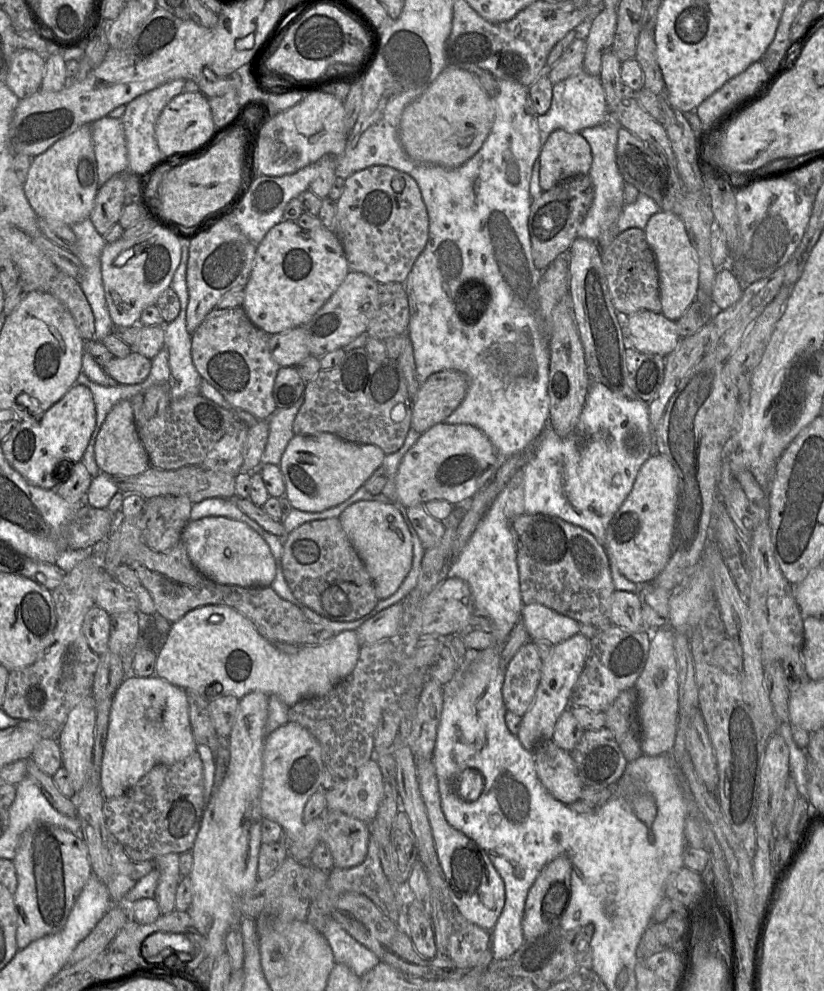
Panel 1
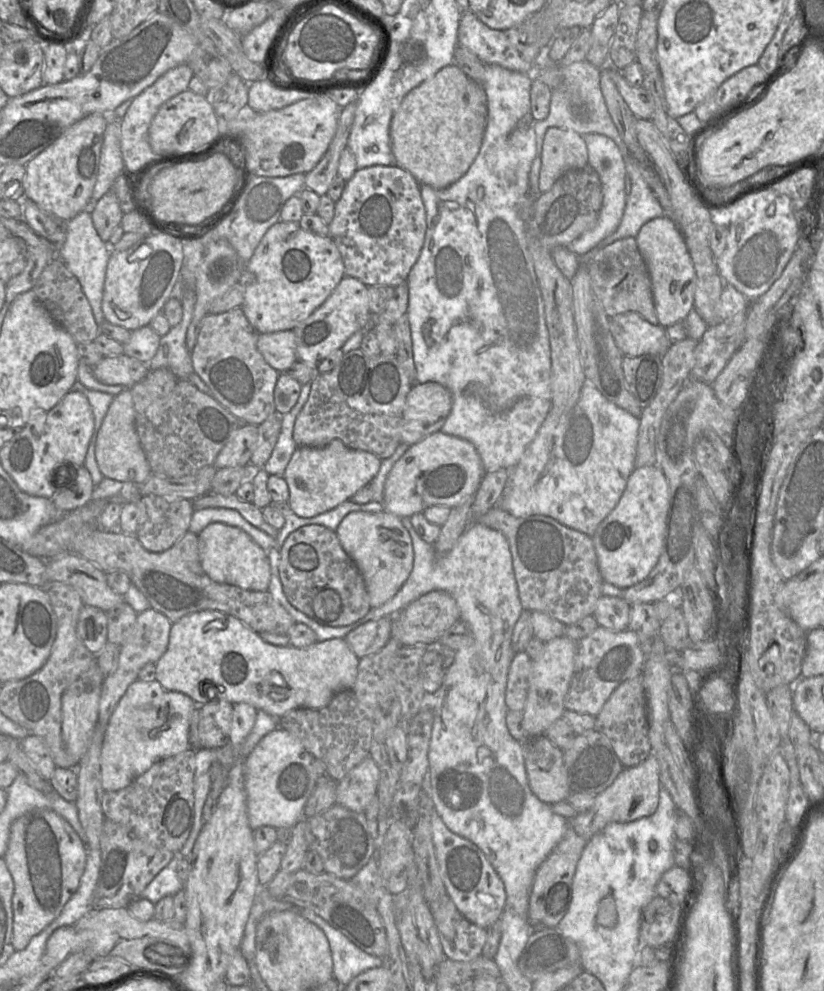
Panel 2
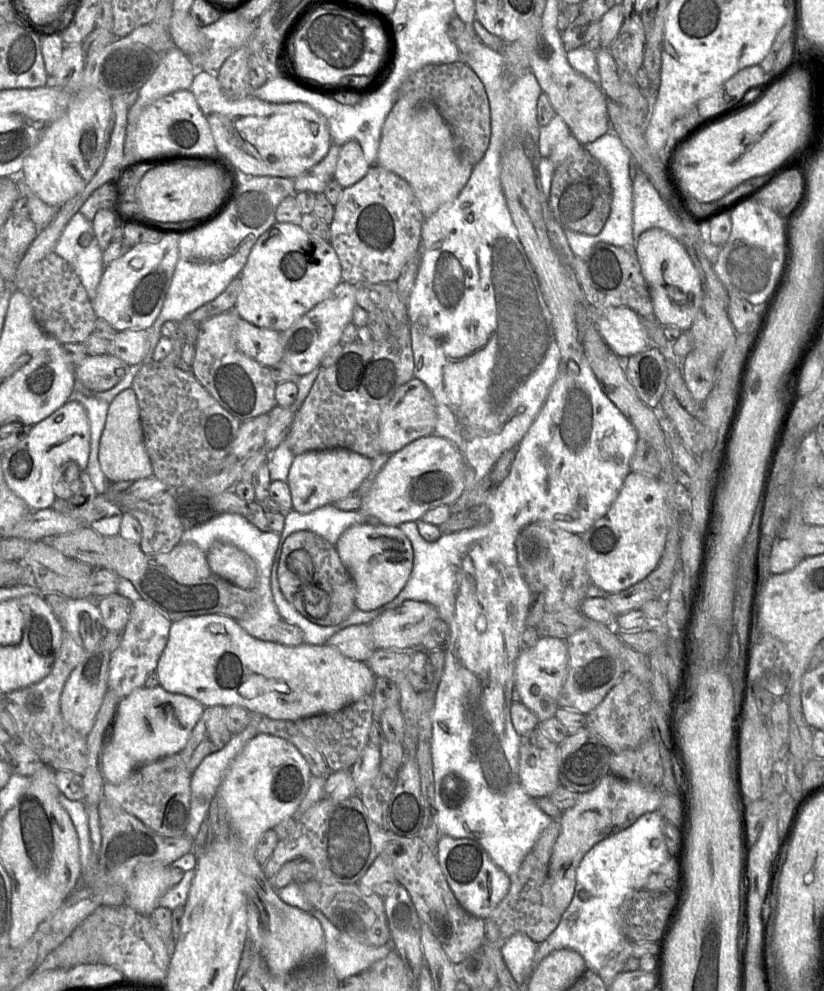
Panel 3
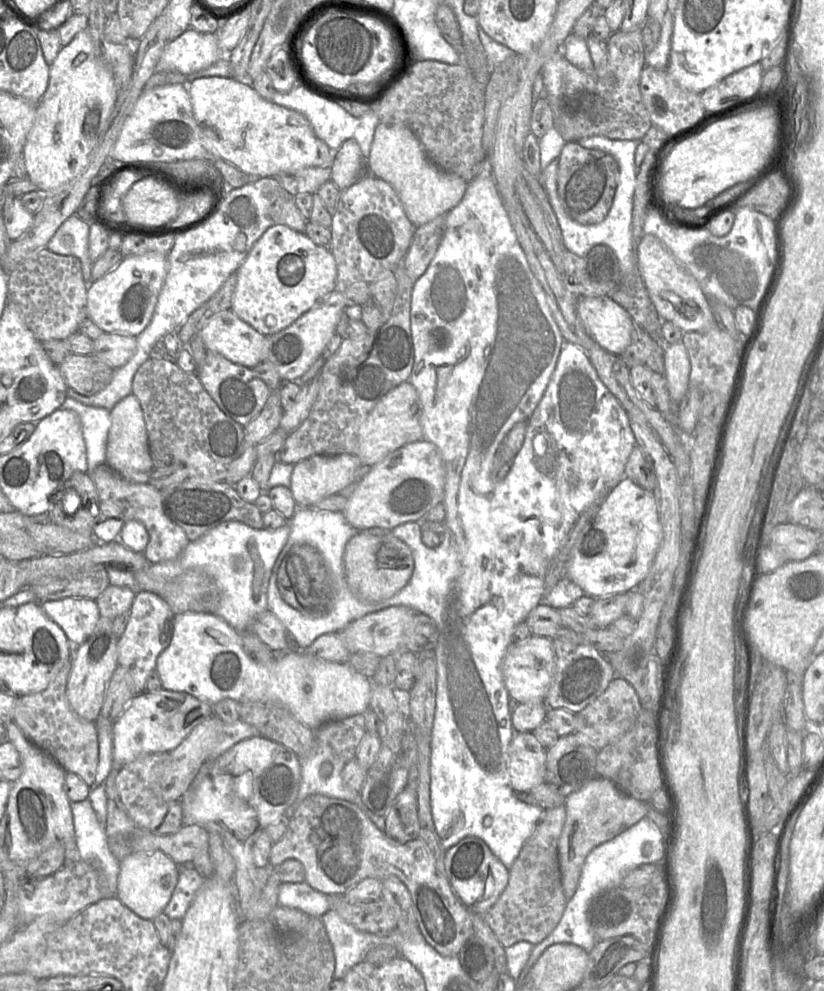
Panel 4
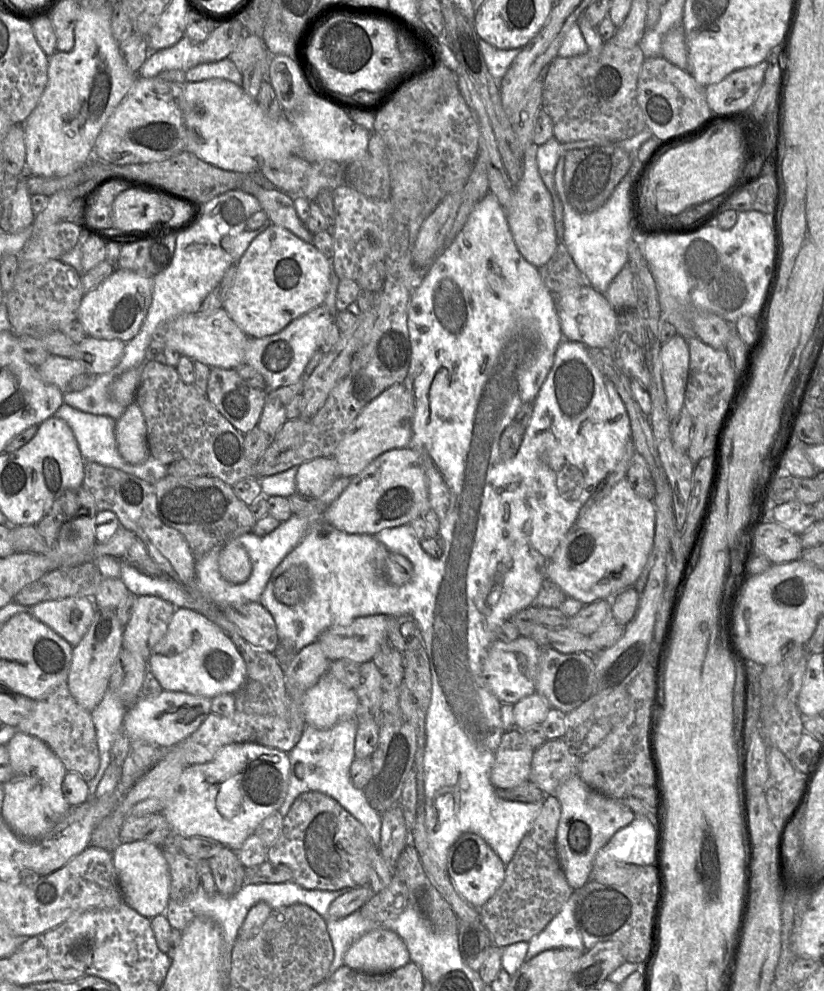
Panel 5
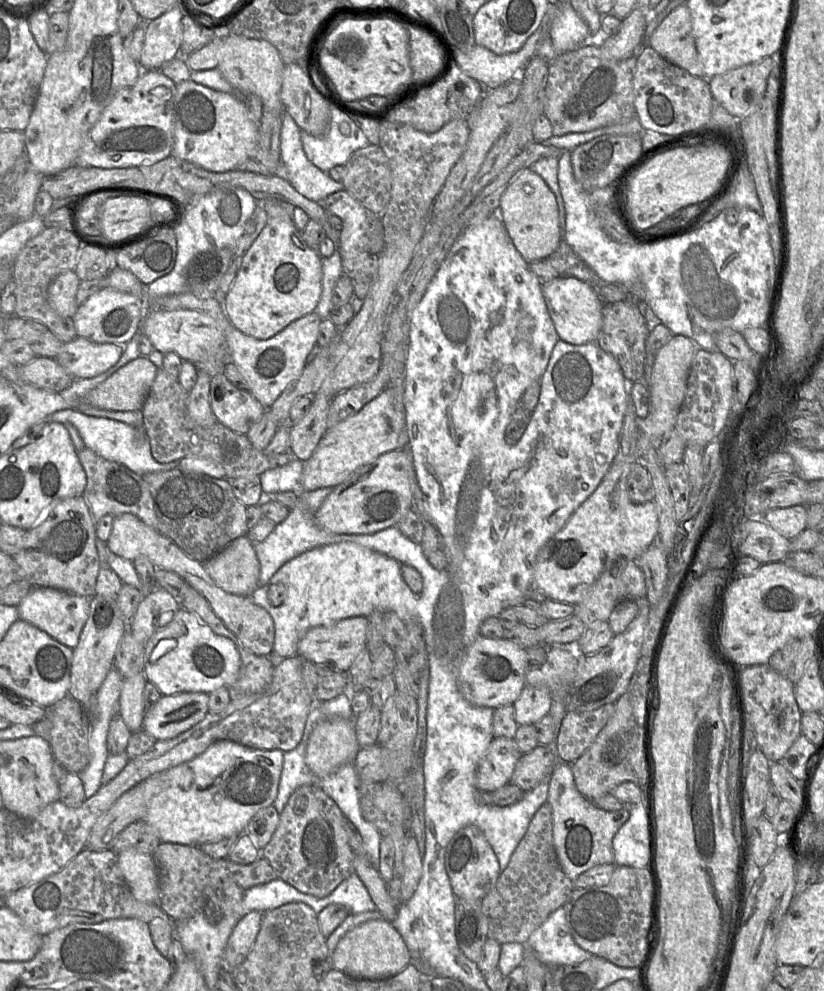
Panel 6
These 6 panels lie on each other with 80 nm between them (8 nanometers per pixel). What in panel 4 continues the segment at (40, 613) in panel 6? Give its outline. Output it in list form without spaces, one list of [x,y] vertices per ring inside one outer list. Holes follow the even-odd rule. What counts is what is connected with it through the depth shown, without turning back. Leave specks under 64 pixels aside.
[[[63,598],[40,603],[45,614],[62,629],[73,646],[85,642],[100,619],[97,604],[91,599]]]

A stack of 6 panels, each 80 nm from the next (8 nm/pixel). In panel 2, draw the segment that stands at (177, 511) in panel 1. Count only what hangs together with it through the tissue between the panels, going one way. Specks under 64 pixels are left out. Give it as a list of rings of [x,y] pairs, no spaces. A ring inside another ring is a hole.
[[[150,495],[139,498],[137,506],[139,508],[139,529],[136,537],[141,545],[150,552],[164,552],[188,531],[193,514],[192,500]]]

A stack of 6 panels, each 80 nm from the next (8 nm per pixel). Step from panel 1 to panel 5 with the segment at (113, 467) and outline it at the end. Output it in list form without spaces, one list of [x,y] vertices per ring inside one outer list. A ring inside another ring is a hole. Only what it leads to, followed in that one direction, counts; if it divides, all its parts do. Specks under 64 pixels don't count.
[[[135,401],[116,419],[115,437],[117,449],[126,462],[140,464],[150,455],[144,416]]]

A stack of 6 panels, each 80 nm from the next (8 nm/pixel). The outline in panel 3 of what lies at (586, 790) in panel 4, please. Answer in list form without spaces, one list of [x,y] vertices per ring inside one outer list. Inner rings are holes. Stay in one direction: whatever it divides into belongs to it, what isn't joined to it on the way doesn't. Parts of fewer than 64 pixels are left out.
[[[609,774],[593,790],[579,793],[576,804],[563,811],[561,831],[554,844],[548,870],[557,912],[563,914],[572,901],[576,870],[585,854],[598,842],[630,827],[642,815],[659,810],[663,792],[662,788],[650,788]]]

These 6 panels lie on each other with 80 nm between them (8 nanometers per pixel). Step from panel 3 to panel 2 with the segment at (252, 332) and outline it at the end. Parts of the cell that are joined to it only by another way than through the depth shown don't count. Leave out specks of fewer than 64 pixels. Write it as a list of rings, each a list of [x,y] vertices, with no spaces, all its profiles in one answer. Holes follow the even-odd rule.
[[[293,330],[259,334],[257,348],[264,360],[279,373],[287,371],[298,360]]]

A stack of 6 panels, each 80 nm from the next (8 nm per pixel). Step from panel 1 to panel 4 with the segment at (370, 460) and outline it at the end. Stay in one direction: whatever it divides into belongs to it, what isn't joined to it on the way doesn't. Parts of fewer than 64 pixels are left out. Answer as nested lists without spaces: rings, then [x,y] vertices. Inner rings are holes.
[[[354,454],[314,455],[296,463],[291,474],[290,491],[297,508],[308,508],[316,502],[338,494],[356,477],[362,464]]]

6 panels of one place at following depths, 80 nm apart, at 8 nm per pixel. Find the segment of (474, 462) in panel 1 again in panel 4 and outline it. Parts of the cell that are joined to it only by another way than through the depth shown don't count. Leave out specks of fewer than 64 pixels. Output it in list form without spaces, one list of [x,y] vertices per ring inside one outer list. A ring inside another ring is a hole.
[[[421,439],[390,453],[372,466],[358,482],[341,512],[357,531],[371,528],[391,529],[423,520],[426,513],[442,503],[446,471],[441,453],[432,442]]]

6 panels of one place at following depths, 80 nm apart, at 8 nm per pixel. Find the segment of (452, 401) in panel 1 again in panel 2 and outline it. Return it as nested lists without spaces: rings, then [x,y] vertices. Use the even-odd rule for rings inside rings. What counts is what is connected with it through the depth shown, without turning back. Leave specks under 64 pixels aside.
[[[438,382],[412,384],[400,424],[401,444],[413,445],[440,431],[451,411],[452,401],[451,392]]]

